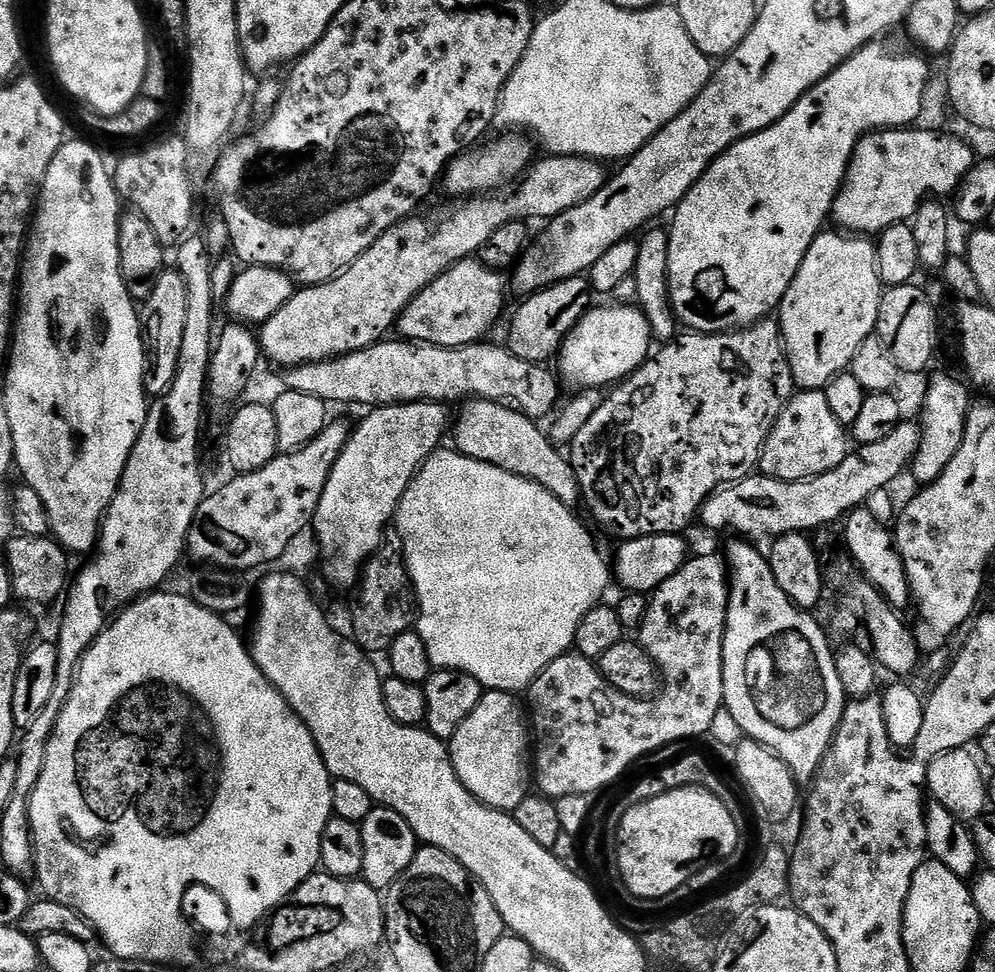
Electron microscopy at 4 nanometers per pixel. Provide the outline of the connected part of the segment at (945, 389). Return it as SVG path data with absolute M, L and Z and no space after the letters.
M936 376L924 392L924 409L920 412L920 445L910 465L910 472L916 475L917 485L933 484L946 470L950 458L958 454L968 421L968 409L974 403L974 396L968 393L969 385L963 379L955 380L952 376Z

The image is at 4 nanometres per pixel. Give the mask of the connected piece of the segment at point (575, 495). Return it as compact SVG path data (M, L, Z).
M472 398L460 413L454 416L455 451L463 456L498 466L510 474L518 474L527 480L538 482L550 494L558 498L566 507L575 509L581 503L580 487L576 481L569 457L564 456L548 441L548 436L539 428L531 416L524 416L513 408L502 406L493 400Z

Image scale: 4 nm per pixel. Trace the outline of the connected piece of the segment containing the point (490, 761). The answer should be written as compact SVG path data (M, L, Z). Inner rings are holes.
M485 691L470 718L448 742L452 765L466 790L486 807L509 814L530 795L530 728L516 700L511 692Z

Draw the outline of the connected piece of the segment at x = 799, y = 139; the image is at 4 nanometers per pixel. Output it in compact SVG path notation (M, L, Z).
M873 42L865 48L859 48L849 60L842 62L842 66L838 66L838 70L834 70L826 78L822 78L822 82L815 84L777 124L772 124L766 130L730 145L705 170L702 178L698 178L693 188L680 199L671 217L673 218L672 228L670 227L668 232L670 242L668 289L676 319L683 327L685 324L685 329L694 332L734 332L771 317L779 309L790 282L794 282L794 274L798 274L798 266L802 266L802 258L806 258L806 250L810 250L814 238L825 227L824 219L827 221L831 217L832 203L836 201L836 195L840 192L844 176L848 173L848 164L852 160L860 137L868 135L873 130L895 130L917 123L922 98L930 79L928 64L923 60L925 57L919 51L907 52L906 49L899 48L896 44L884 43L888 42Z

